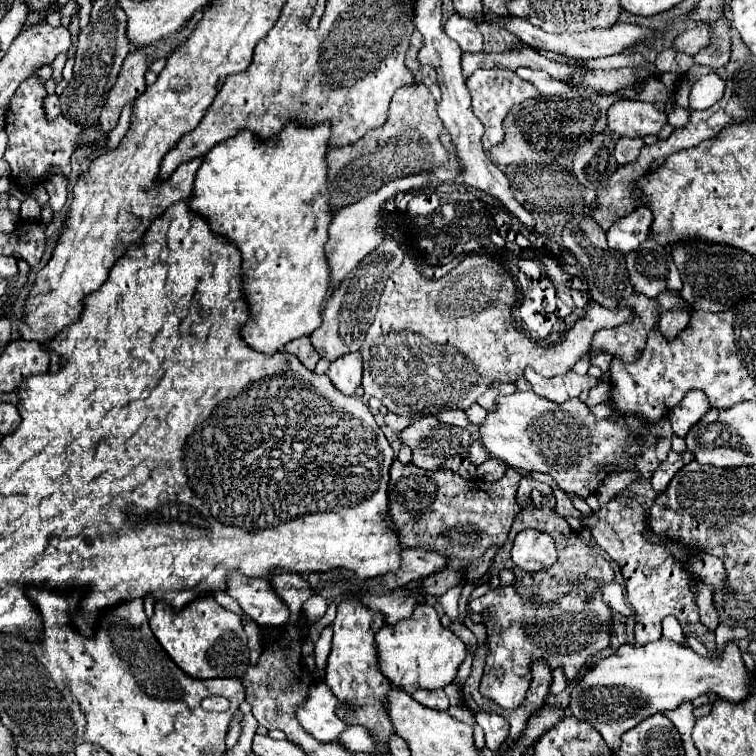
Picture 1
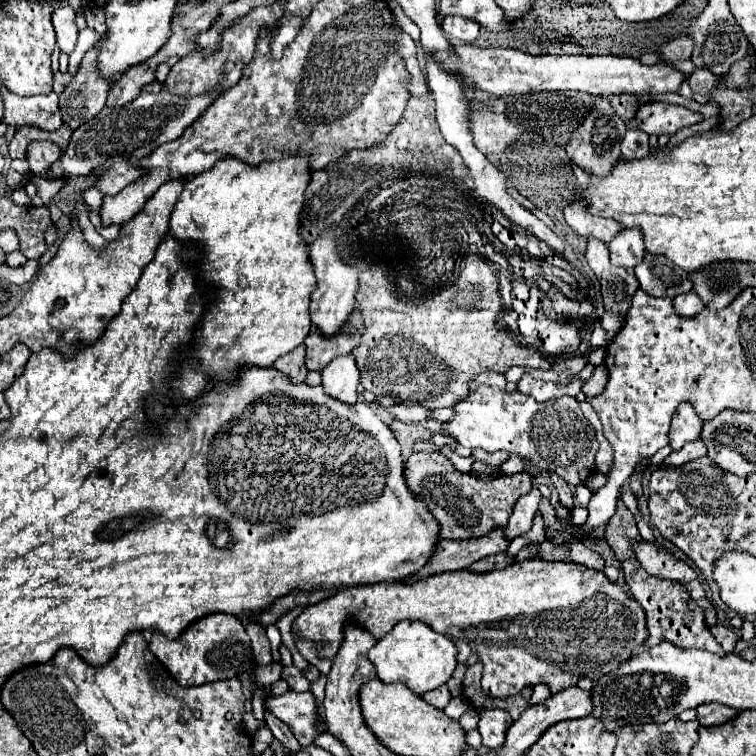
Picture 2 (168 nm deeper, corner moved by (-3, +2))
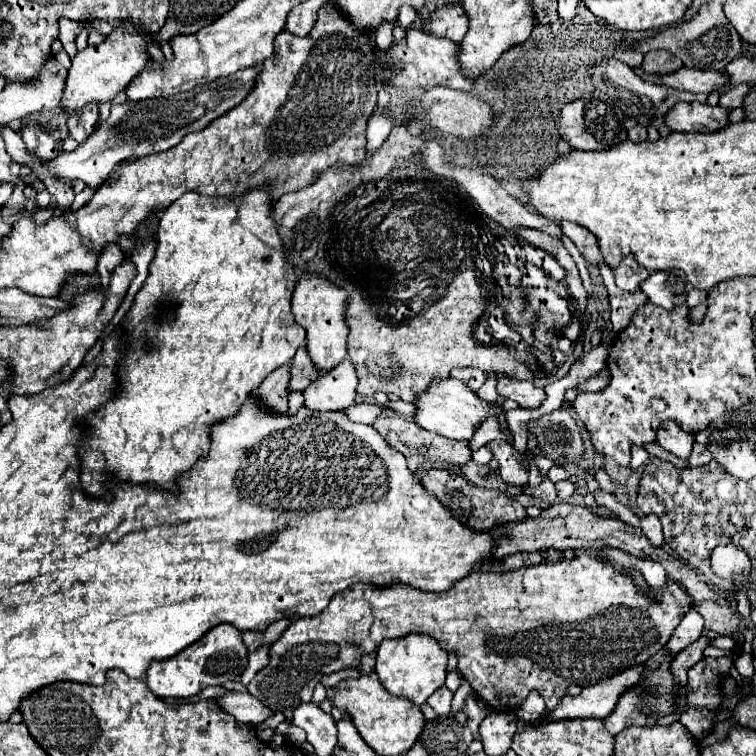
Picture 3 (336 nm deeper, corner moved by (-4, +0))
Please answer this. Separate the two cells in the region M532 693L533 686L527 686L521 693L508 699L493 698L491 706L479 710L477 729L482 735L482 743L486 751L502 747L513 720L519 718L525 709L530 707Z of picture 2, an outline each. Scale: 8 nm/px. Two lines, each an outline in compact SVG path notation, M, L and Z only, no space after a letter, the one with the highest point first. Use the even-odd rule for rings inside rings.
M527 686L518 695L509 697L508 699L499 700L497 698L491 699L491 707L506 710L510 717L517 719L520 715L528 709L531 705L531 697L533 693L533 686Z
M486 706L479 710L478 731L482 735L482 743L486 751L502 747L506 738L508 728L512 725L514 718L504 709Z

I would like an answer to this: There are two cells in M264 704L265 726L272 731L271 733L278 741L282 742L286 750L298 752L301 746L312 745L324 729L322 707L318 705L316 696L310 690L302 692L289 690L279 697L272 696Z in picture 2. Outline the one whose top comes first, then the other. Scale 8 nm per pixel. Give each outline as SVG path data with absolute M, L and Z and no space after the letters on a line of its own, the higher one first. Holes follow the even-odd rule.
M289 690L279 697L272 696L264 704L265 709L288 725L300 746L312 745L324 729L322 707L310 690Z
M269 709L265 710L265 726L272 731L271 733L278 741L282 742L282 745L286 747L286 750L298 752L301 746L300 743L298 743L298 740L293 737L292 730L288 728L288 725L285 725L284 722L280 721L278 717L273 716L272 712L269 712Z

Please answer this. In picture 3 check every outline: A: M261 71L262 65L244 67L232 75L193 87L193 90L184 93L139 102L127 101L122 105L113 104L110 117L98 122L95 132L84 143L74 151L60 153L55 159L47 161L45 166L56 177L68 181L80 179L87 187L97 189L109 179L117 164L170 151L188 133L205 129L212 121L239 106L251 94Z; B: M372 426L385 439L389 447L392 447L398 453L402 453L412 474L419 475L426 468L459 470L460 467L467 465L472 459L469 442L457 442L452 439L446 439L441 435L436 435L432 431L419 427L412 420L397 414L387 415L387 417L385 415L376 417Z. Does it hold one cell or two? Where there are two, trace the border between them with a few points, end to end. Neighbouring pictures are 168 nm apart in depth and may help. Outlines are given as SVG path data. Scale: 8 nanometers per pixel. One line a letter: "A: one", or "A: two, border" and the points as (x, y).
A: one
B: one

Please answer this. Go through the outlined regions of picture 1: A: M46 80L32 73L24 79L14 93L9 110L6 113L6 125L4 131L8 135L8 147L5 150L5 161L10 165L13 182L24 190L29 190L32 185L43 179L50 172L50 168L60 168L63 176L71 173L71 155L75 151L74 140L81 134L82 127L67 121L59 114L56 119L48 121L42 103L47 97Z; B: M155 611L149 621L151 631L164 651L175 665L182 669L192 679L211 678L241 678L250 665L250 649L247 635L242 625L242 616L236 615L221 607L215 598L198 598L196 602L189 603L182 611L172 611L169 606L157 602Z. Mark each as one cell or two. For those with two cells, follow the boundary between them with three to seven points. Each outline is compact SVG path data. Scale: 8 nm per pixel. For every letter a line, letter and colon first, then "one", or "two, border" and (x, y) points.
A: one
B: one

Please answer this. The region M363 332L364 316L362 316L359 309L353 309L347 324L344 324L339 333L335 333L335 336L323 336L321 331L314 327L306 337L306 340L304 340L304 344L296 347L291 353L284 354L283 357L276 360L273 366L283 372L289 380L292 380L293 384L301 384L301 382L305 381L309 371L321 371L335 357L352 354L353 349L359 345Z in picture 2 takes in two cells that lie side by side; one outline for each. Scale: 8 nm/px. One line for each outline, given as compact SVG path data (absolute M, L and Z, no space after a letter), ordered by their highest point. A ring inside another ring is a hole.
M353 309L347 324L335 336L323 336L317 328L312 328L304 340L305 368L309 371L324 369L335 357L352 354L359 345L364 332L364 316L359 309Z
M299 345L291 353L284 354L273 366L292 380L293 384L301 384L309 372L308 368L305 368L305 346Z

